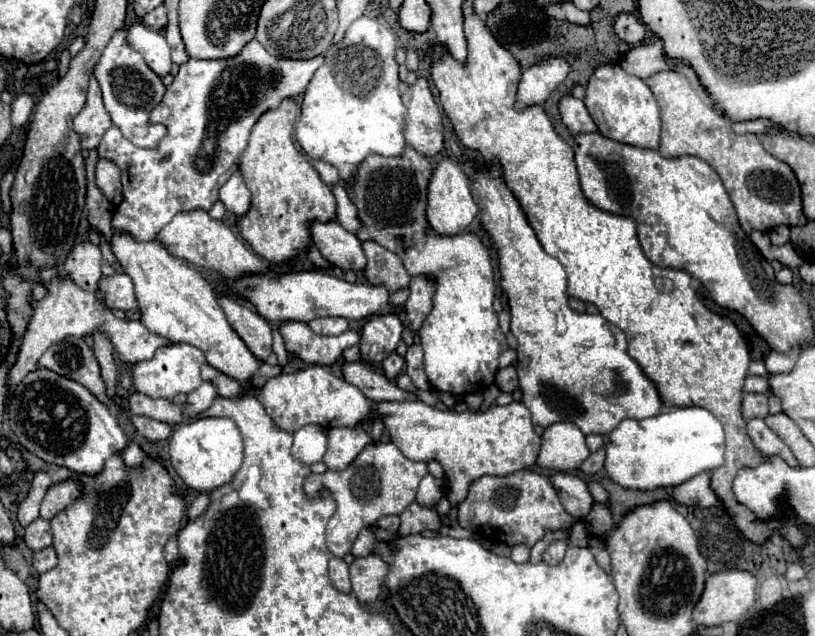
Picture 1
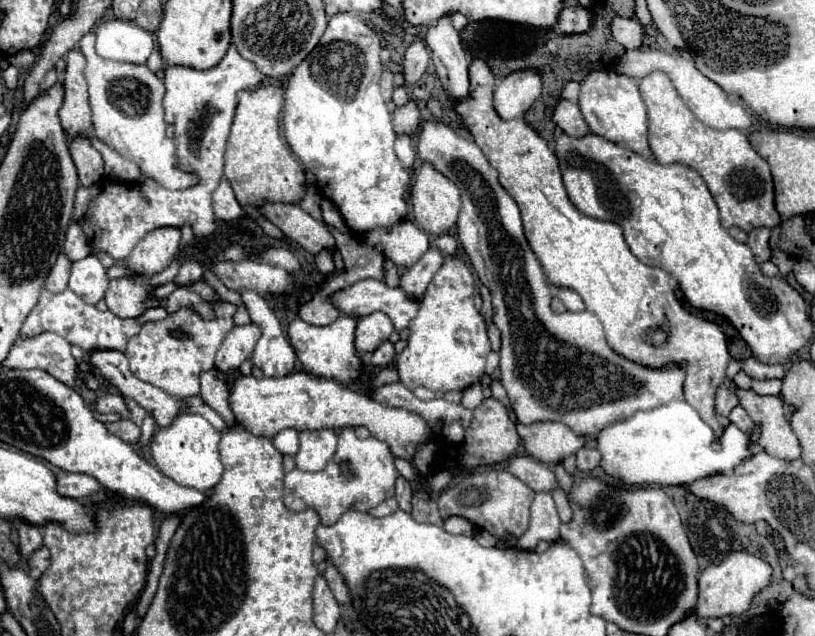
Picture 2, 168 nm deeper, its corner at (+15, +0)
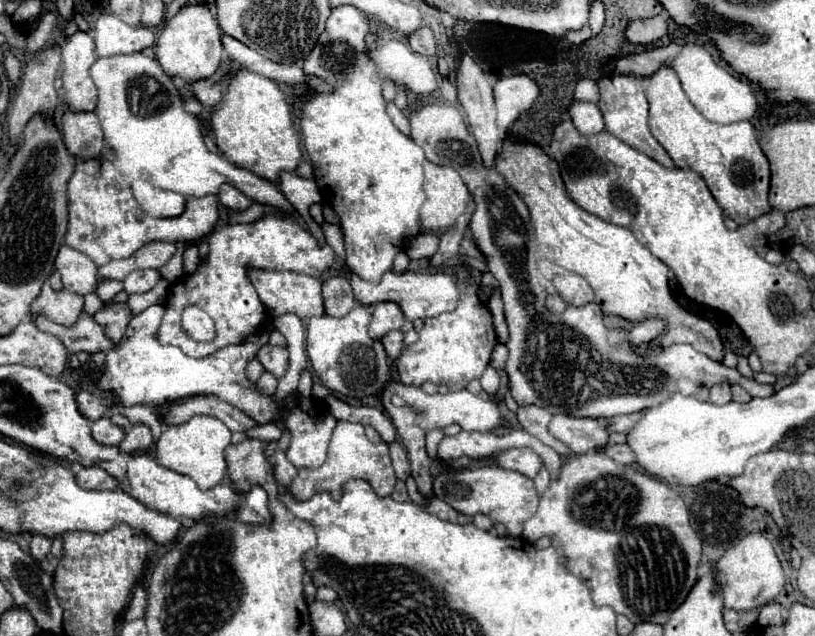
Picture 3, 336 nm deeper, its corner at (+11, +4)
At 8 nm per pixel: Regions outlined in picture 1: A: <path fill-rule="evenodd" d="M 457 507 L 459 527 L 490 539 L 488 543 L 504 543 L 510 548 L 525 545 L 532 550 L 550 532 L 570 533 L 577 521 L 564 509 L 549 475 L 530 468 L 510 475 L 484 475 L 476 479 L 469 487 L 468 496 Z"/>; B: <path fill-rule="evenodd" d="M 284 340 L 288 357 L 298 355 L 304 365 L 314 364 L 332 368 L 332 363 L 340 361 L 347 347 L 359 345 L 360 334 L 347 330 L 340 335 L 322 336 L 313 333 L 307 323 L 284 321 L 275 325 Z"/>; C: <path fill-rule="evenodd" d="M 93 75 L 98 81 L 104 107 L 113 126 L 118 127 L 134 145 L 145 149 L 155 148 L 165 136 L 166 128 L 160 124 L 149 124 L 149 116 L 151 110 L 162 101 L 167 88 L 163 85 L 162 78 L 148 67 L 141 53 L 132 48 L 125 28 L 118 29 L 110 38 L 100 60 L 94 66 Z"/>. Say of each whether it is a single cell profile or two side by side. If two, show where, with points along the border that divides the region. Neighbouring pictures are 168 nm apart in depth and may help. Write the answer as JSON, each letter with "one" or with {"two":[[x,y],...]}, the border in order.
{"A":"one","B":"one","C":"one"}

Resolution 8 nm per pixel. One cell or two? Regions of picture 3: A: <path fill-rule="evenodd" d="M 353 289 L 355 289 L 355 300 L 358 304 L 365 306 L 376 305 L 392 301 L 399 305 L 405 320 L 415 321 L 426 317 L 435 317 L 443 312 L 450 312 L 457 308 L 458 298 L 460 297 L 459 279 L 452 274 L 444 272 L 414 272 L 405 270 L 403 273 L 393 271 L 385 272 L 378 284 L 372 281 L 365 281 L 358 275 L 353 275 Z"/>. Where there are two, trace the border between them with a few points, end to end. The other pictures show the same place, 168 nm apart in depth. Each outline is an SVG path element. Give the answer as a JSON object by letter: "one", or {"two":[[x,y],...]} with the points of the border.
{"A":"one"}

